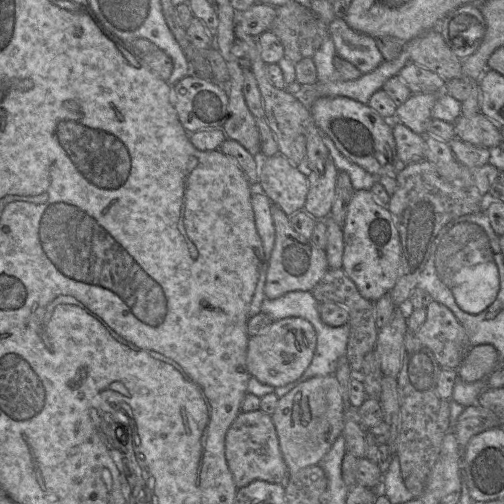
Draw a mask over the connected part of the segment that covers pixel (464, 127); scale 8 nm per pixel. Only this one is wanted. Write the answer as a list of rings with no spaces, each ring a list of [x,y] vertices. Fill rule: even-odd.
[[[481,112],[472,117],[460,116],[454,127],[456,137],[470,144],[489,149],[502,146],[501,127]]]

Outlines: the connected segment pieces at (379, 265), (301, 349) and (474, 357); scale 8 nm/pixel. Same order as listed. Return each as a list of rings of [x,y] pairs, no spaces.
[[[371,190],[354,191],[343,224],[343,238],[342,269],[355,283],[360,294],[370,301],[376,301],[388,294],[395,286],[400,275],[401,241],[391,212],[387,206],[382,206],[378,203]]]
[[[288,317],[273,321],[259,334],[249,337],[246,363],[251,377],[259,382],[276,387],[297,380],[310,365],[316,349],[316,332],[304,318]]]
[[[490,344],[472,347],[458,368],[458,378],[466,383],[485,380],[498,364],[498,352]]]

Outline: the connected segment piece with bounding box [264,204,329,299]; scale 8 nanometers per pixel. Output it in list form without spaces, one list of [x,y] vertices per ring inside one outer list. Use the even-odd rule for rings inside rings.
[[[272,204],[272,218],[275,242],[266,274],[265,298],[277,299],[291,291],[312,291],[329,270],[326,251],[297,233],[289,222],[289,216],[274,204]]]

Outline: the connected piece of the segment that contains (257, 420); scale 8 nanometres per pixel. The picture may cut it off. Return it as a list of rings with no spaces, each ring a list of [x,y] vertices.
[[[260,409],[238,414],[226,433],[225,455],[238,489],[255,480],[284,485],[289,477],[272,417]]]

